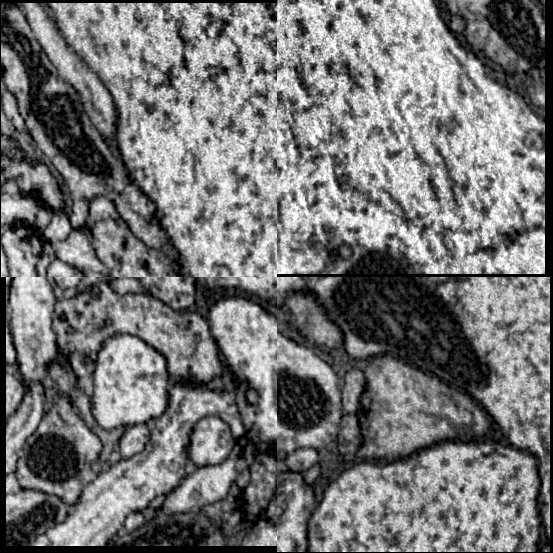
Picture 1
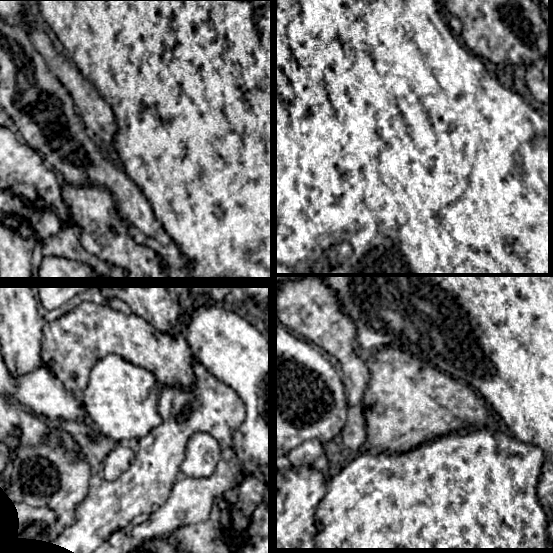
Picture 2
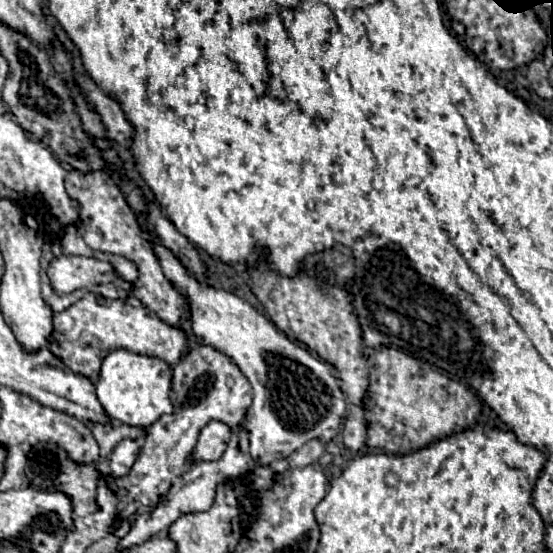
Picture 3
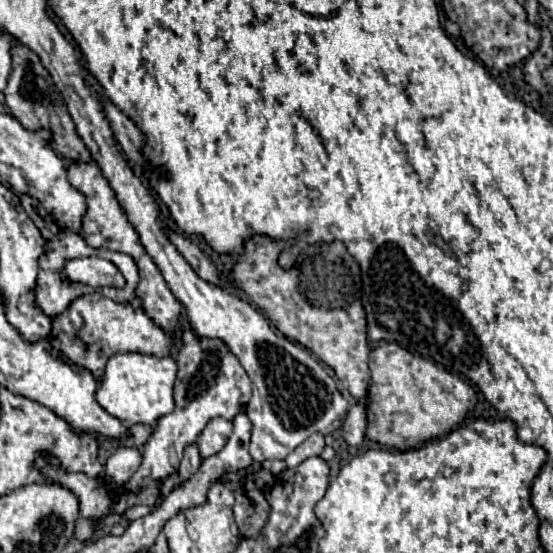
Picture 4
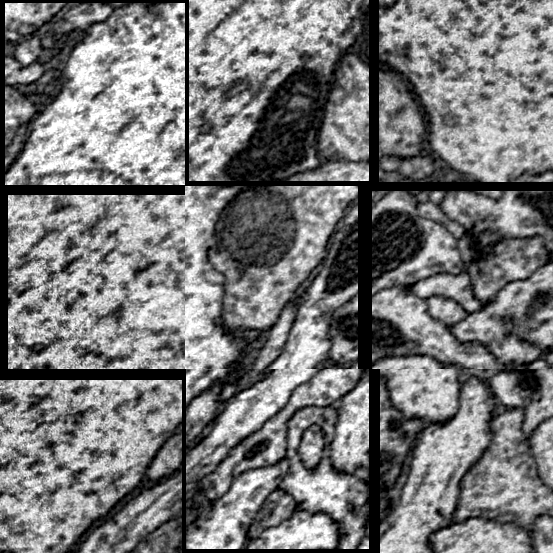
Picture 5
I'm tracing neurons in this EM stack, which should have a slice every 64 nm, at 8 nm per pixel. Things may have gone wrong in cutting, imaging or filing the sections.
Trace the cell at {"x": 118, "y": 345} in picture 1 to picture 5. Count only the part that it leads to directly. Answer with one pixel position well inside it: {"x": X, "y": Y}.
{"x": 424, "y": 382}

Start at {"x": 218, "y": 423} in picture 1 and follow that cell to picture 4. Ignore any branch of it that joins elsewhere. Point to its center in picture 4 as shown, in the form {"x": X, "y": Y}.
{"x": 214, "y": 439}

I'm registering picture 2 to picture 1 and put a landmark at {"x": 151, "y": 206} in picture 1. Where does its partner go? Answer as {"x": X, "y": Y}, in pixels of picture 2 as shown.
{"x": 143, "y": 204}

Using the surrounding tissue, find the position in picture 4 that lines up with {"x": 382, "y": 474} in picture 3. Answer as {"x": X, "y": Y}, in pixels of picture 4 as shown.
{"x": 382, "y": 474}

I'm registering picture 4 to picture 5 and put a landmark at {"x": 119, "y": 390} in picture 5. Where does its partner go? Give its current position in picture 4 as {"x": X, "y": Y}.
{"x": 208, "y": 104}

